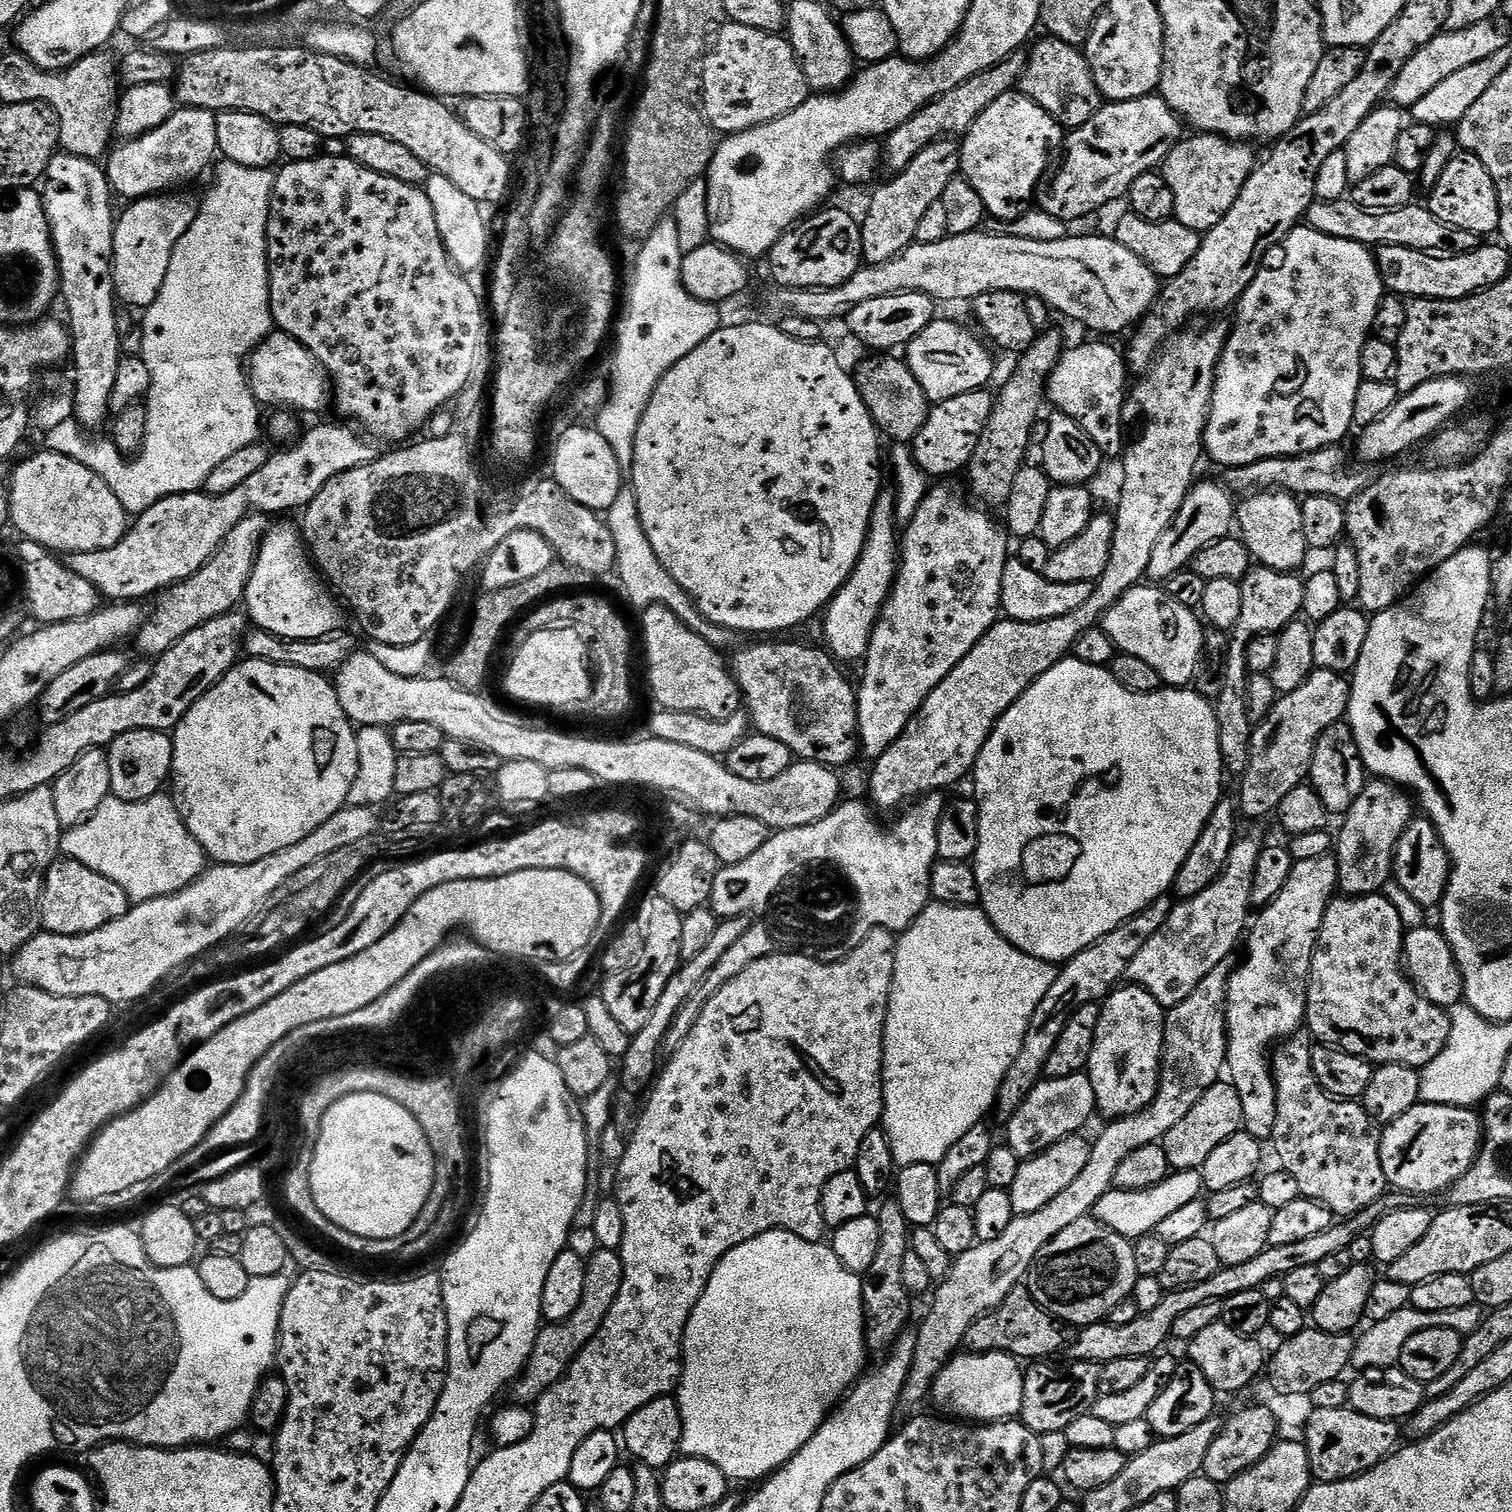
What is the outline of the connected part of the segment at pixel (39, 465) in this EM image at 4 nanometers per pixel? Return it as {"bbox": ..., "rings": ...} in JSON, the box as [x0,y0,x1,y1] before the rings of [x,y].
{"bbox":[9,450,130,554],"rings":[[[54,450],[38,452],[20,463],[9,479],[10,522],[25,539],[38,542],[56,554],[86,553],[116,546],[130,526],[130,516],[110,486],[89,467]]]}

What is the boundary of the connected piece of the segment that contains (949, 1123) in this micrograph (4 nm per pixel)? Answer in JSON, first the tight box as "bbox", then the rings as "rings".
{"bbox":[882,903,1057,1168],"rings":[[[929,903],[928,907],[922,910],[920,917],[897,939],[892,992],[888,995],[888,1013],[886,1014],[886,1026],[884,1027],[884,1115],[882,1117],[882,1127],[884,1133],[888,1135],[890,1150],[894,1150],[894,1162],[900,1168],[914,1166],[915,1164],[934,1164],[939,1166],[942,1158],[946,1158],[946,1150],[950,1150],[950,1146],[954,1146],[954,1142],[958,1142],[958,1138],[962,1138],[962,1134],[966,1134],[966,1130],[970,1130],[975,1124],[981,1123],[981,1121],[985,1119],[984,1115],[986,1115],[987,1112],[991,1113],[993,1109],[995,1109],[996,1096],[1000,1093],[1000,1087],[1006,1078],[1006,1070],[1010,1070],[1014,1058],[1018,1058],[1018,1050],[1022,1050],[1022,1042],[1026,1038],[1026,1030],[1030,1026],[1030,1018],[1034,1018],[1034,1014],[1038,1010],[1038,1002],[1042,1002],[1046,990],[1050,990],[1050,986],[1054,986],[1057,971],[1057,965],[1050,964],[1046,960],[1039,960],[1030,954],[1026,954],[1022,950],[1018,950],[989,922],[987,914],[984,912],[983,907],[980,906],[963,908],[962,906],[950,906],[949,904]]]}

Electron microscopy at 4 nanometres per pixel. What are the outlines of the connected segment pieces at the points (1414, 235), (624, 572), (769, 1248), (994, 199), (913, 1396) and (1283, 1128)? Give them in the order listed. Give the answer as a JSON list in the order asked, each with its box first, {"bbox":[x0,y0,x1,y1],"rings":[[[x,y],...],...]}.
[{"bbox":[1307,198,1481,256],"rings":[[[1351,198],[1342,200],[1316,200],[1308,207],[1307,227],[1318,230],[1330,238],[1342,238],[1346,242],[1358,242],[1365,246],[1406,246],[1410,250],[1430,252],[1441,256],[1457,256],[1463,252],[1472,252],[1480,247],[1481,237],[1470,230],[1458,230],[1449,224],[1443,224],[1423,203],[1413,202],[1405,208],[1389,212],[1368,212],[1358,206]]]},{"bbox":[606,486,738,650],"rings":[[[631,486],[622,488],[618,498],[606,512],[606,523],[610,534],[614,534],[615,571],[620,572],[620,584],[624,587],[630,603],[637,604],[637,609],[640,610],[649,608],[652,604],[661,604],[663,608],[669,608],[674,614],[678,614],[678,618],[682,618],[682,622],[686,622],[686,626],[690,626],[694,634],[706,638],[706,642],[710,642],[715,648],[732,650],[737,647],[738,634],[726,626],[710,622],[710,618],[703,616],[696,603],[686,594],[686,590],[682,590],[682,586],[674,582],[666,566],[658,562],[658,554],[654,554],[654,546],[650,546],[650,538],[646,538],[646,530],[642,530],[642,518],[638,514],[638,498]]]},{"bbox":[674,1228,866,1481],"rings":[[[775,1228],[769,1232],[758,1234],[754,1238],[750,1238],[746,1242],[742,1242],[738,1246],[734,1246],[734,1250],[730,1250],[720,1259],[718,1266],[714,1270],[714,1274],[710,1274],[710,1282],[706,1286],[706,1290],[702,1294],[702,1298],[698,1298],[698,1302],[694,1306],[694,1310],[688,1319],[688,1325],[684,1331],[684,1373],[680,1376],[680,1386],[674,1393],[676,1404],[680,1407],[682,1414],[682,1442],[680,1443],[680,1452],[685,1456],[693,1456],[694,1458],[702,1458],[706,1462],[714,1462],[714,1466],[718,1466],[718,1470],[722,1470],[722,1474],[728,1476],[729,1481],[736,1480],[756,1480],[763,1481],[772,1475],[773,1472],[783,1468],[786,1462],[790,1462],[790,1458],[794,1458],[794,1454],[798,1454],[798,1450],[802,1450],[802,1446],[806,1446],[806,1442],[810,1442],[810,1438],[814,1438],[814,1434],[822,1426],[822,1422],[827,1420],[830,1413],[844,1399],[846,1393],[861,1379],[864,1368],[864,1356],[866,1357],[866,1333],[864,1330],[864,1281],[857,1273],[846,1270],[846,1266],[842,1266],[842,1262],[838,1262],[838,1258],[834,1254],[834,1250],[827,1243],[806,1242],[806,1238],[798,1238],[798,1234],[787,1232],[785,1228]]]},{"bbox":[960,90,1065,222],"rings":[[[1019,90],[1002,94],[998,102],[993,102],[990,106],[986,106],[986,110],[982,110],[974,126],[970,126],[970,130],[963,133],[960,144],[960,172],[963,179],[968,180],[970,186],[974,186],[974,190],[978,190],[985,213],[991,219],[993,216],[997,222],[1012,221],[1029,210],[1036,195],[1036,187],[1040,185],[1040,179],[1049,171],[1048,159],[1051,158],[1055,148],[1057,151],[1063,145],[1065,135],[1065,129],[1061,128],[1053,116],[1046,114],[1042,106],[1026,98]]]},{"bbox":[902,958,1237,1405],"rings":[[[1232,958],[1218,962],[1218,966],[1214,966],[1214,970],[1210,970],[1210,974],[1206,974],[1206,978],[1202,978],[1202,982],[1194,986],[1194,994],[1190,994],[1190,998],[1178,1002],[1178,1006],[1167,1009],[1164,1017],[1164,1062],[1160,1070],[1160,1090],[1150,1102],[1150,1106],[1133,1116],[1123,1116],[1121,1120],[1105,1123],[1106,1126],[1101,1130],[1100,1137],[1091,1141],[1092,1153],[1090,1162],[1086,1162],[1086,1170],[1082,1170],[1082,1174],[1078,1174],[1078,1178],[1074,1178],[1074,1182],[1070,1182],[1070,1186],[1066,1186],[1066,1190],[1062,1190],[1062,1194],[1058,1194],[1054,1202],[1042,1206],[1042,1210],[1034,1210],[1034,1214],[1016,1215],[1010,1222],[1010,1226],[1006,1226],[1006,1231],[998,1234],[998,1238],[979,1241],[970,1250],[966,1250],[966,1254],[953,1259],[952,1268],[947,1276],[939,1281],[931,1297],[932,1305],[929,1306],[924,1321],[921,1322],[920,1328],[915,1329],[914,1360],[906,1378],[902,1397],[905,1405],[916,1404],[923,1396],[927,1397],[931,1393],[933,1380],[938,1378],[938,1374],[948,1365],[948,1361],[961,1351],[966,1330],[970,1330],[970,1326],[974,1326],[978,1318],[982,1318],[987,1312],[993,1312],[1004,1301],[1006,1294],[1010,1294],[1010,1290],[1021,1287],[1042,1246],[1046,1246],[1055,1236],[1062,1234],[1066,1226],[1089,1215],[1095,1209],[1098,1198],[1112,1191],[1114,1174],[1118,1171],[1120,1163],[1128,1155],[1134,1154],[1134,1150],[1142,1150],[1142,1146],[1161,1143],[1165,1134],[1174,1130],[1174,1126],[1178,1126],[1178,1122],[1182,1122],[1182,1118],[1186,1118],[1186,1114],[1194,1110],[1194,1102],[1198,1102],[1198,1098],[1202,1098],[1206,1090],[1210,1090],[1218,1083],[1228,1059],[1228,1023],[1226,1022],[1228,980],[1236,971],[1236,966],[1237,961]]]},{"bbox":[1271,1034,1390,1218],"rings":[[[1297,1034],[1275,1045],[1271,1053],[1272,1077],[1276,1087],[1278,1114],[1274,1118],[1271,1147],[1276,1147],[1279,1167],[1298,1181],[1298,1190],[1305,1200],[1313,1200],[1331,1210],[1333,1217],[1354,1218],[1366,1206],[1378,1202],[1389,1191],[1390,1185],[1382,1170],[1380,1157],[1381,1129],[1366,1114],[1363,1103],[1355,1100],[1337,1100],[1320,1089],[1312,1065],[1314,1040],[1311,1035]]]}]

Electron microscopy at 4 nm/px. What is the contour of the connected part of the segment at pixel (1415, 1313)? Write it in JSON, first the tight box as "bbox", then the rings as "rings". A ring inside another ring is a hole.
{"bbox":[1351,1304,1482,1370],"rings":[[[1476,1304],[1462,1306],[1462,1310],[1442,1310],[1441,1312],[1423,1312],[1411,1306],[1403,1308],[1398,1310],[1398,1314],[1390,1314],[1390,1318],[1382,1318],[1382,1322],[1369,1323],[1368,1329],[1365,1327],[1359,1333],[1354,1346],[1351,1367],[1356,1368],[1356,1370],[1397,1367],[1402,1354],[1402,1346],[1406,1346],[1406,1342],[1410,1342],[1410,1338],[1414,1338],[1414,1334],[1427,1328],[1449,1328],[1458,1333],[1459,1336],[1465,1337],[1480,1325],[1481,1319],[1482,1312]]]}

